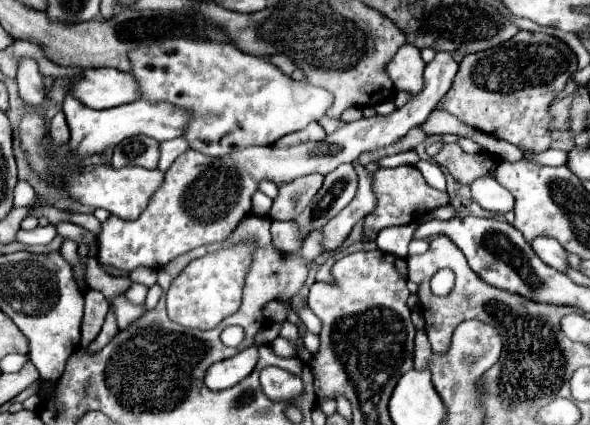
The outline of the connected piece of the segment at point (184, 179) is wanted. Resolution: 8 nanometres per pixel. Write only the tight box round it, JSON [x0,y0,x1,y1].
[97,52,457,272]

